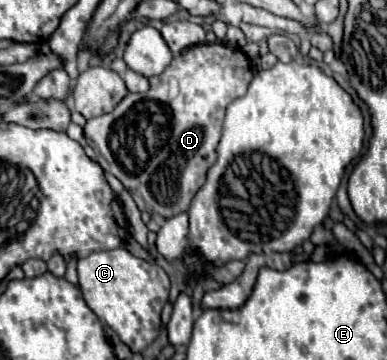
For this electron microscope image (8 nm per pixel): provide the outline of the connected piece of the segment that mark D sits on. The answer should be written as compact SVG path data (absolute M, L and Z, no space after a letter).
M224 43L190 47L190 51L176 55L160 77L150 79L150 91L130 93L110 115L88 119L84 139L100 153L100 167L120 179L140 211L146 209L170 219L188 211L190 199L202 187L206 171L214 163L224 109L246 93L252 77L250 61L240 49Z

